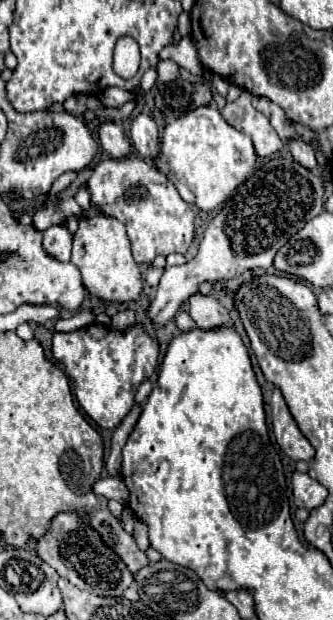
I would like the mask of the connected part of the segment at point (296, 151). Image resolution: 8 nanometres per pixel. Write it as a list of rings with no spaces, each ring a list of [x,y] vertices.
[[[291,140],[291,142],[289,142],[289,148],[291,148],[291,156],[293,156],[295,162],[303,164],[303,166],[309,168],[309,170],[315,170],[315,168],[317,168],[315,150],[313,150],[309,144],[305,144],[305,142],[301,142],[301,140]]]

